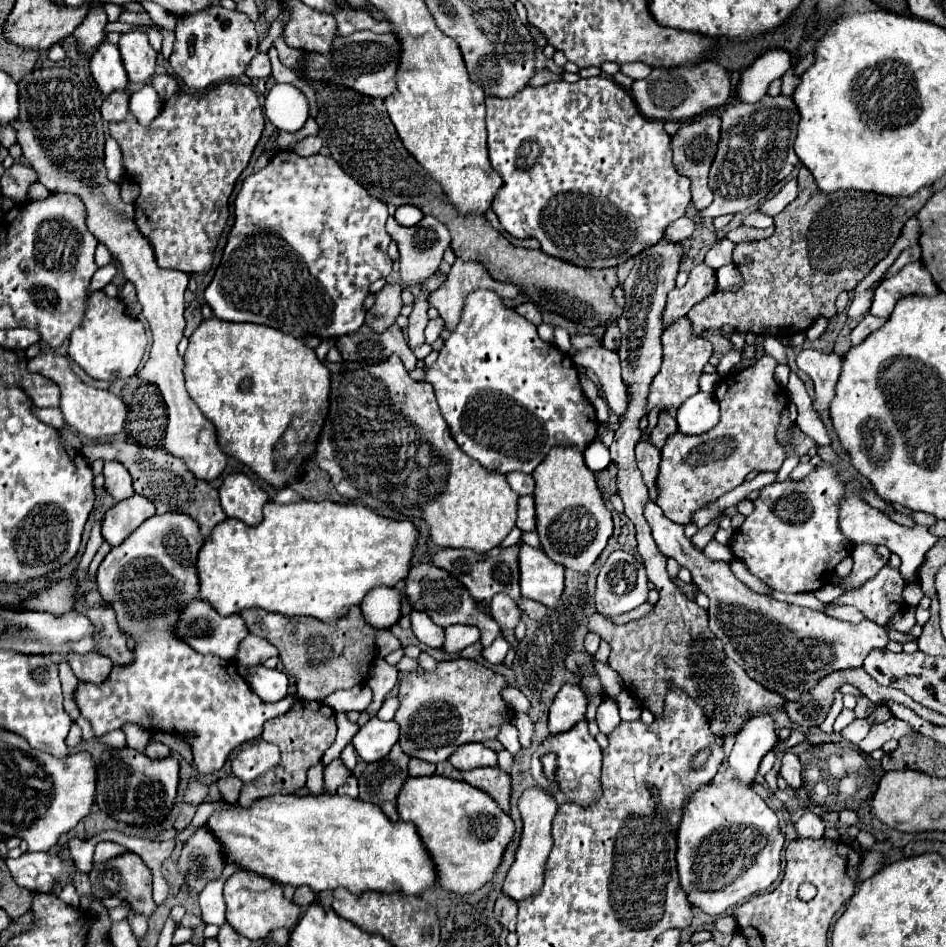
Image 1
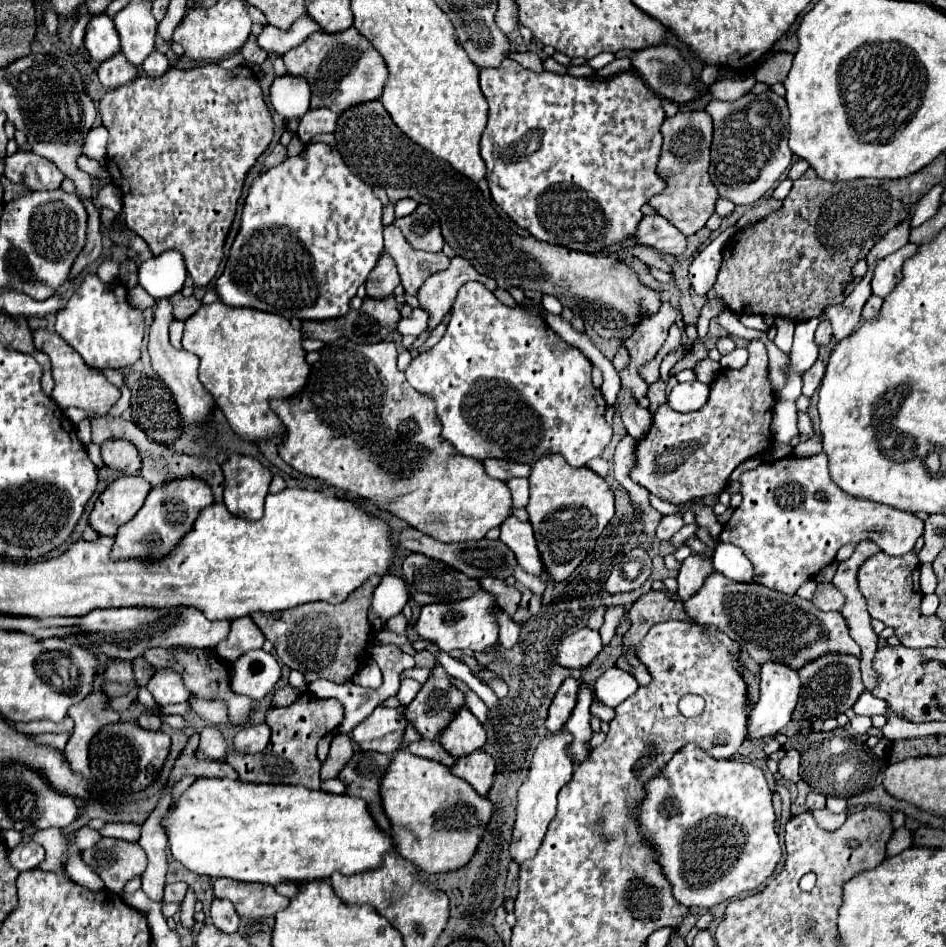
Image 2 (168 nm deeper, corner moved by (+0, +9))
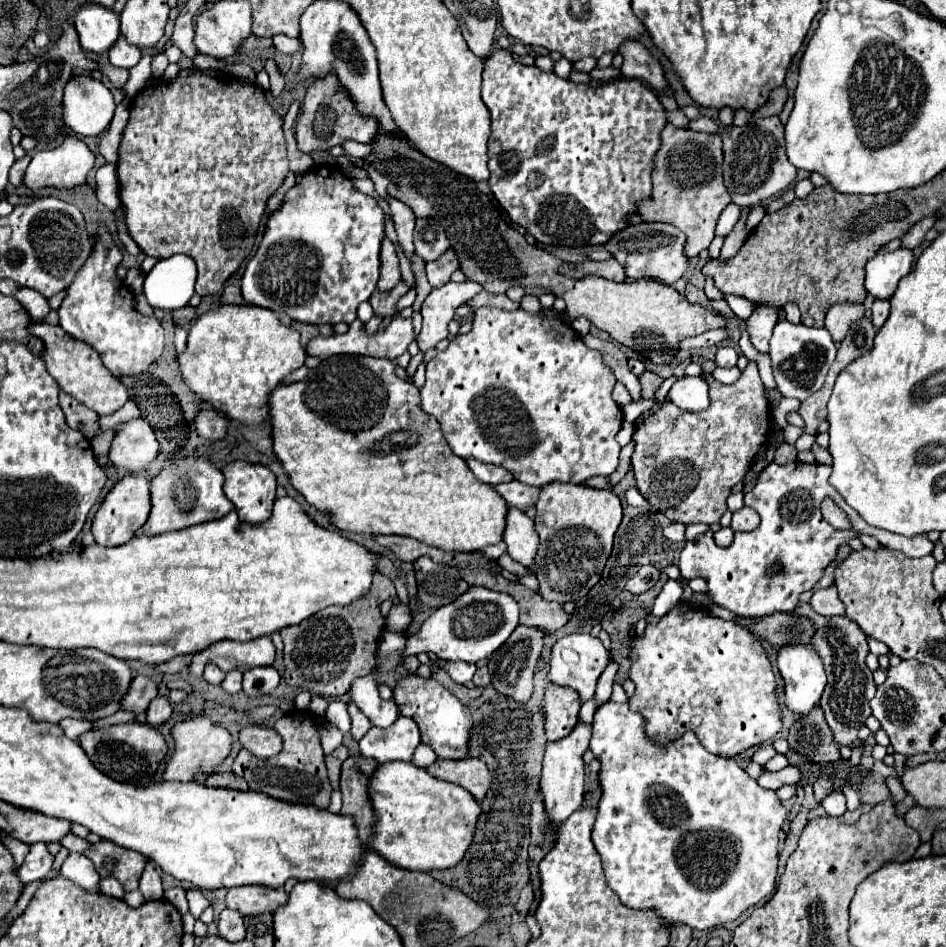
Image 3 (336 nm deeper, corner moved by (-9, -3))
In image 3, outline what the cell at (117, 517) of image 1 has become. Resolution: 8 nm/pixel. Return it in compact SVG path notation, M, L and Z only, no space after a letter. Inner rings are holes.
M124 476L104 498L100 504L94 522L92 534L98 544L102 546L120 546L134 538L136 530L148 520L150 514L150 482L142 476Z

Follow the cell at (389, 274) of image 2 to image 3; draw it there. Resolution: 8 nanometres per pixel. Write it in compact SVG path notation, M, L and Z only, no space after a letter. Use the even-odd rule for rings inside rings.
M384 238L382 252L380 252L380 280L378 280L378 290L380 292L390 292L398 282L400 282L398 256L396 256L394 244L388 238Z

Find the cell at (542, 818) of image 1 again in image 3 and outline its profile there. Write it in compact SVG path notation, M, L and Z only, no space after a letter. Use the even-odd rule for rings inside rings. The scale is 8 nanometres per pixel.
M578 722L578 726L566 738L546 744L540 790L542 790L542 798L544 798L546 818L550 820L552 830L558 830L564 824L564 820L574 810L578 810L582 806L582 800L584 800L584 774L586 774L582 754L588 750L588 744L590 744L590 726L586 726L582 722Z

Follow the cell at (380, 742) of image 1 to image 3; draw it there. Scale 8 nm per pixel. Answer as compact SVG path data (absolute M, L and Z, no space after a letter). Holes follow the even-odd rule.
M398 716L398 720L388 728L370 728L360 740L360 752L366 758L384 762L410 762L414 748L420 744L418 726L414 720Z

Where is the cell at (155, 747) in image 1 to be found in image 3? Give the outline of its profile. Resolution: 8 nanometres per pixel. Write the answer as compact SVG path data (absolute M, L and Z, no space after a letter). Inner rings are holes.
M158 696L152 700L152 704L146 710L146 722L156 728L160 724L166 724L170 720L170 714L172 714L172 706L170 706L168 698Z

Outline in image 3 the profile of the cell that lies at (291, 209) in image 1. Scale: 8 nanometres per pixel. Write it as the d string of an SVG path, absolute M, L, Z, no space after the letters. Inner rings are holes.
M318 168L304 172L302 178L284 194L280 210L272 212L256 254L246 264L240 280L242 298L252 306L284 312L290 320L306 324L354 322L356 308L376 290L380 272L380 246L384 240L384 212L376 198L354 190L352 180L342 170Z

